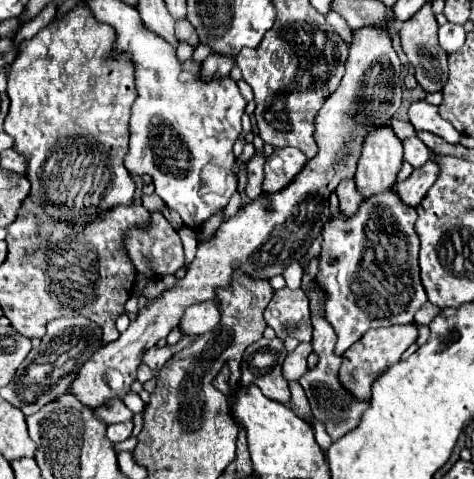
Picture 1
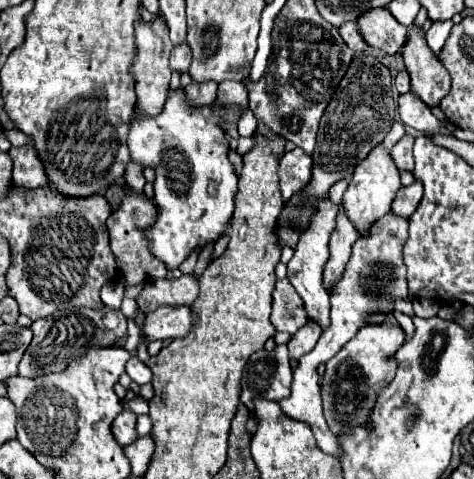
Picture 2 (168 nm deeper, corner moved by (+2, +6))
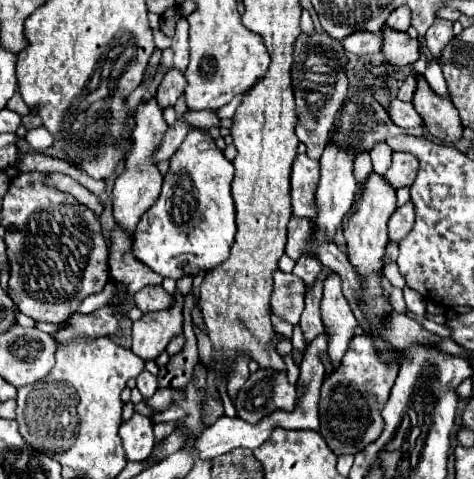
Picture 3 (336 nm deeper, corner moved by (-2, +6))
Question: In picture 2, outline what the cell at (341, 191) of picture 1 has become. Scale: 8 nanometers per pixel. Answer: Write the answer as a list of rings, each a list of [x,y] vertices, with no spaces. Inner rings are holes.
[[[340,210],[336,228],[330,238],[330,258],[324,264],[324,288],[326,290],[332,290],[332,282],[336,282],[336,278],[340,278],[340,274],[344,274],[344,264],[348,262],[356,240],[358,240],[358,234],[356,234],[352,222]]]

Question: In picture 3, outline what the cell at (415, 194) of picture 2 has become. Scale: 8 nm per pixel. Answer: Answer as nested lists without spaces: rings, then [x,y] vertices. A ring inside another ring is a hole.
[[[406,202],[404,206],[400,206],[392,216],[390,216],[390,222],[388,222],[388,228],[390,228],[390,240],[396,240],[400,242],[414,226],[414,204],[412,202]]]

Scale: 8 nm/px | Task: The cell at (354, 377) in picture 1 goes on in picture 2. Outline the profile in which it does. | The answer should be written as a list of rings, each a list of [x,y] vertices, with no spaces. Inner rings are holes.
[[[390,314],[388,322],[382,326],[364,326],[360,334],[348,340],[342,350],[326,362],[326,372],[320,382],[324,418],[336,436],[346,432],[342,428],[368,426],[368,418],[380,390],[384,390],[384,386],[388,386],[396,374],[396,352],[402,342],[404,330]]]

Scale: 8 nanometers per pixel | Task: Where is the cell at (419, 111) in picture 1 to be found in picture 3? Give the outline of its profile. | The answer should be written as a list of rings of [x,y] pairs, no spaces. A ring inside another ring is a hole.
[[[392,100],[388,104],[388,114],[392,118],[392,122],[400,128],[418,128],[422,126],[422,116],[414,110],[412,102],[400,102],[400,100]]]

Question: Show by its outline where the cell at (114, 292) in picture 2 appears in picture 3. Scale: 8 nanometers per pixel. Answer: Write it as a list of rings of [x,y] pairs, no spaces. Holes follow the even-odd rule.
[[[110,280],[110,282],[104,286],[104,290],[102,290],[102,292],[88,296],[88,298],[80,304],[78,312],[94,312],[96,308],[106,306],[114,296],[116,296],[116,286],[114,286],[114,280]]]

